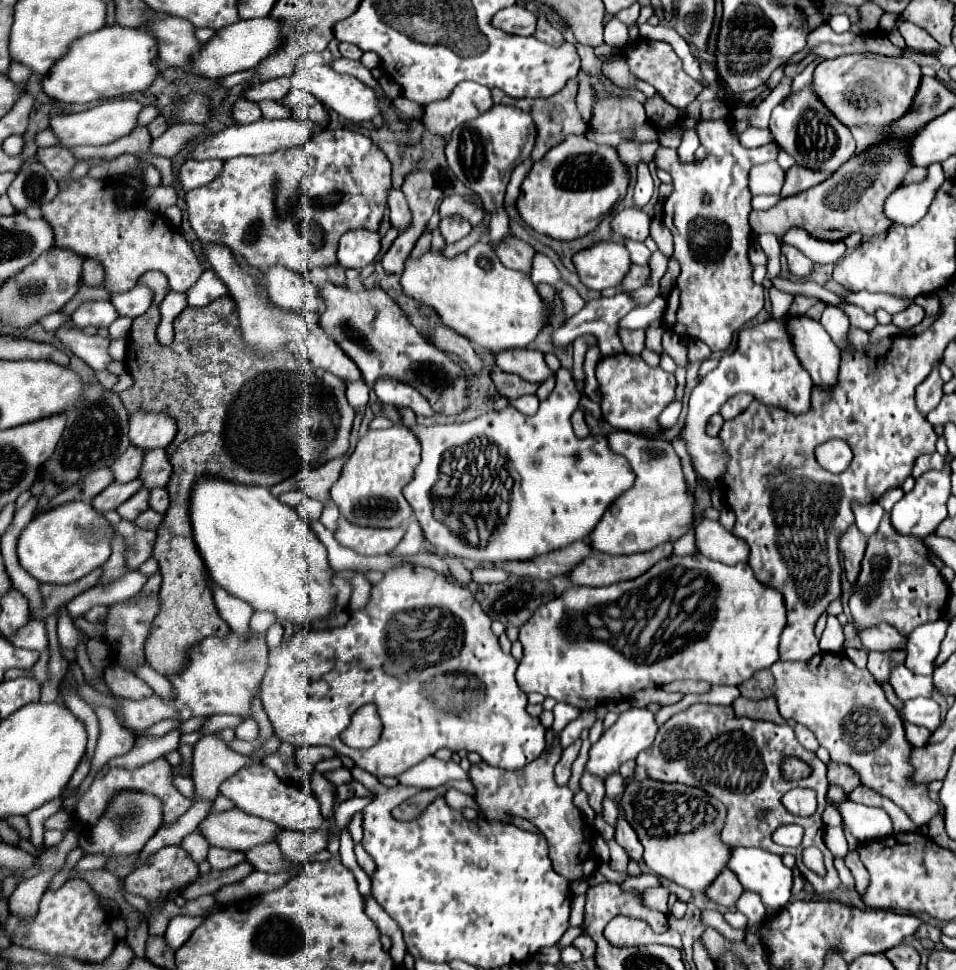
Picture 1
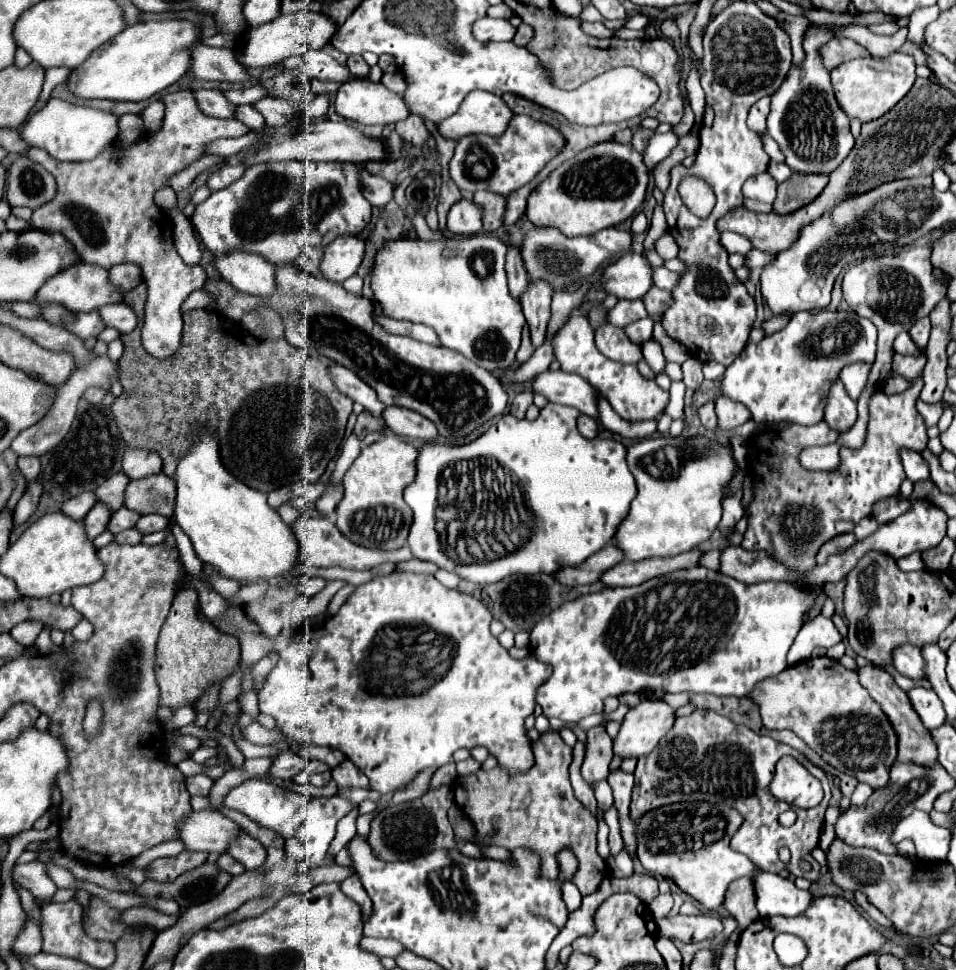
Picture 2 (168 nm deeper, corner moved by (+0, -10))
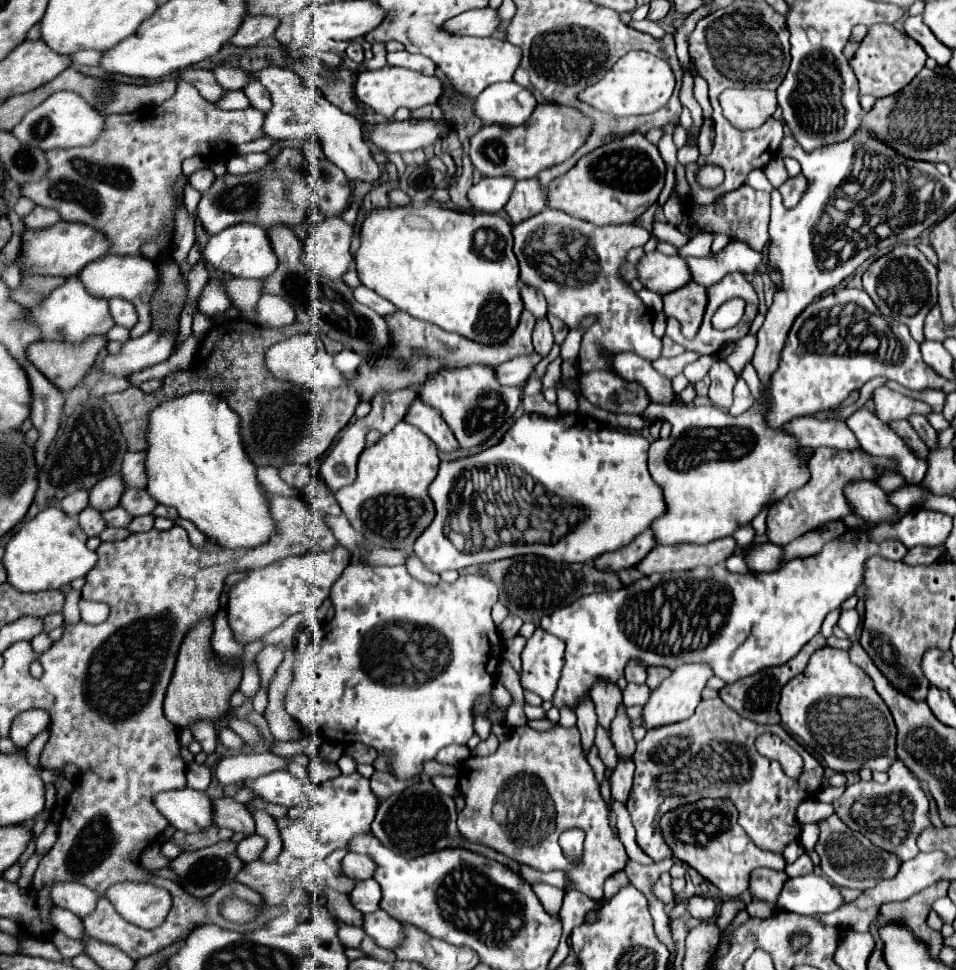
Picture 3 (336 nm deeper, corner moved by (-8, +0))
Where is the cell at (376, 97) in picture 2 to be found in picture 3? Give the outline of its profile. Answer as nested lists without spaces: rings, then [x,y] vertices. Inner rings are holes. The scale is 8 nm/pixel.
[[[382,67],[376,71],[360,71],[358,75],[358,83],[356,83],[356,97],[368,105],[370,109],[374,109],[376,113],[384,115],[384,117],[392,117],[400,107],[406,109],[418,109],[422,105],[428,103],[436,103],[440,99],[440,95],[444,93],[444,83],[438,77],[428,77],[422,75],[418,71],[410,71],[404,67]]]

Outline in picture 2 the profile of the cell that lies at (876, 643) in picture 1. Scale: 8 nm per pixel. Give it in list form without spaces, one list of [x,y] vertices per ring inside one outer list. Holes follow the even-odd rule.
[[[906,643],[906,645],[896,647],[896,651],[892,651],[892,665],[898,673],[902,673],[906,677],[912,677],[912,679],[924,677],[924,673],[922,673],[924,661],[922,661],[920,649],[916,645]]]

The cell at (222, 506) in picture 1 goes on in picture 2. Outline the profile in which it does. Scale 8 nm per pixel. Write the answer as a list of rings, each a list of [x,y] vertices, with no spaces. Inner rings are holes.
[[[210,433],[200,435],[200,439],[192,445],[186,457],[178,463],[176,491],[178,495],[176,495],[174,519],[182,527],[182,531],[190,537],[194,551],[202,563],[212,565],[222,577],[236,579],[238,583],[266,581],[268,585],[276,585],[280,589],[296,585],[298,577],[292,571],[300,565],[300,559],[296,559],[296,555],[300,555],[300,543],[296,535],[292,535],[292,527],[286,525],[278,515],[278,511],[266,503],[266,493],[246,487],[224,469],[218,455],[216,439]]]

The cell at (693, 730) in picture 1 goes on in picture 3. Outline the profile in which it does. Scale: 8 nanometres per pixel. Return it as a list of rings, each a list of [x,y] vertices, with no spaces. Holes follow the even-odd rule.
[[[702,699],[692,717],[648,731],[646,737],[638,741],[634,761],[636,773],[628,797],[628,811],[640,849],[654,861],[672,857],[672,849],[668,849],[656,817],[706,797],[730,799],[738,809],[738,823],[746,835],[760,849],[782,853],[788,843],[800,837],[800,823],[794,817],[796,807],[810,795],[816,795],[824,779],[820,763],[796,743],[782,725],[752,723],[740,717],[722,699]],[[766,731],[780,735],[784,743],[802,755],[804,769],[798,779],[786,777],[778,761],[770,761],[756,751],[754,739]]]

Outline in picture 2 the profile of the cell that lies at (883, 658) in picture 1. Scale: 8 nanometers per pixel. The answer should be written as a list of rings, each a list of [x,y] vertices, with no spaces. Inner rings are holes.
[[[860,667],[858,677],[860,677],[860,683],[864,683],[868,693],[872,695],[872,699],[888,715],[890,723],[894,725],[894,729],[898,733],[898,761],[914,761],[914,763],[924,763],[924,765],[932,763],[938,757],[936,745],[934,745],[932,737],[928,735],[928,729],[922,725],[918,715],[912,711],[912,705],[910,705],[910,699],[906,697],[906,693],[894,683],[894,677],[878,667]]]

